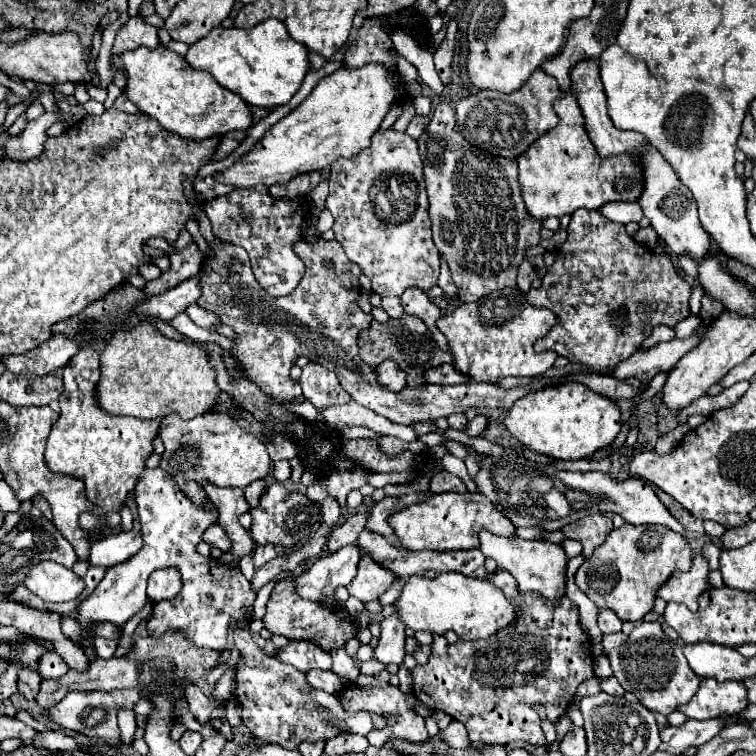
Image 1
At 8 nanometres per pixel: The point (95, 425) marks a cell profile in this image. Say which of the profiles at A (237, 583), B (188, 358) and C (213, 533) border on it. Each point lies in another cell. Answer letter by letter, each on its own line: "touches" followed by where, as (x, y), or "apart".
A: touches (138, 478)
B: touches (108, 412)
C: apart

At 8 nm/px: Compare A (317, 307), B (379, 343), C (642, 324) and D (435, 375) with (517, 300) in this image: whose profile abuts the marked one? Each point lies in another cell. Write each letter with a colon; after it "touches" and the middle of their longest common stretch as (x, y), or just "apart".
A: touches (482, 381)
B: touches (451, 357)
C: touches (549, 329)
D: touches (459, 371)

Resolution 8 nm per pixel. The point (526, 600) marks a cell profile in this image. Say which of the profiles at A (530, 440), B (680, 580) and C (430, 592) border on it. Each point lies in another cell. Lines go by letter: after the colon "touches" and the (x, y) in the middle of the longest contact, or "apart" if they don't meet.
A: apart
B: apart
C: touches (506, 624)

